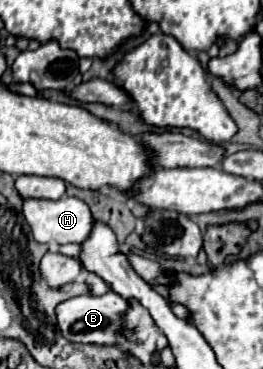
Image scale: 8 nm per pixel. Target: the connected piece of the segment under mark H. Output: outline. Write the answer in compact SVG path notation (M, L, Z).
M63 197L57 201L49 199L23 199L23 215L33 231L37 243L83 243L91 231L93 217L89 207L77 197Z

